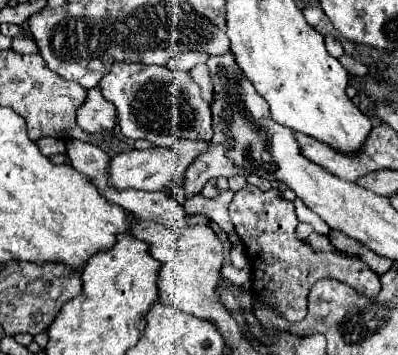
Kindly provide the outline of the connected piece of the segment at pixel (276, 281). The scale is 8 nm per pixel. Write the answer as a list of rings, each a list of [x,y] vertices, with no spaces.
[[[247,184],[239,192],[235,192],[229,204],[229,214],[235,232],[239,234],[249,256],[253,294],[265,306],[277,310],[285,320],[301,322],[305,318],[307,294],[311,286],[321,278],[335,278],[339,282],[345,282],[367,298],[375,298],[379,294],[379,276],[363,260],[349,260],[333,252],[317,252],[305,240],[297,238],[295,230],[299,220],[295,214],[295,206],[293,202],[285,200],[277,188],[263,192],[261,188]]]

